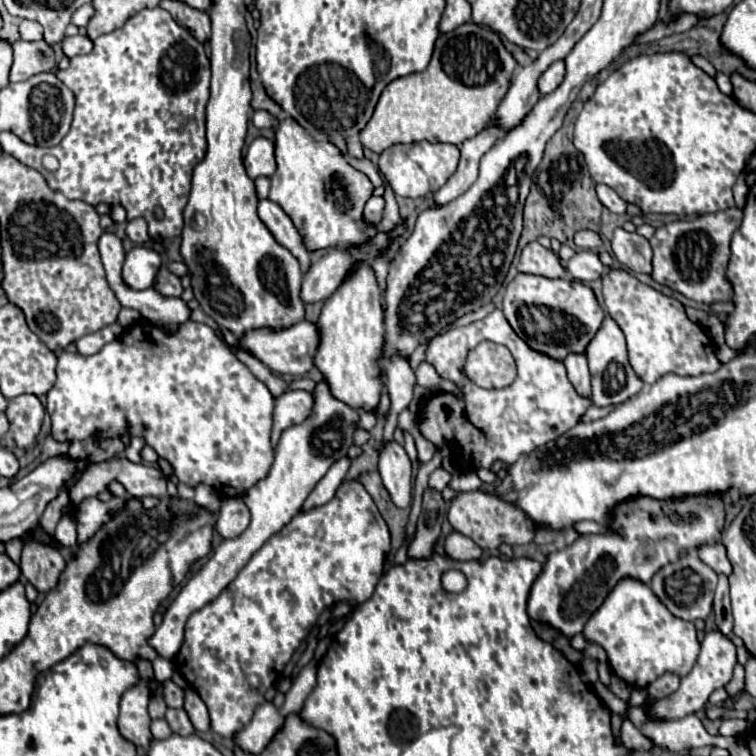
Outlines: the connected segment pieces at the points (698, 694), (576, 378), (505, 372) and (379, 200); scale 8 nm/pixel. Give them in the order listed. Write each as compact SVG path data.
M718 629L706 633L706 637L702 641L702 651L698 655L698 661L692 667L692 671L686 677L682 677L680 689L676 693L672 693L670 697L664 697L664 699L652 699L650 695L646 695L646 701L644 701L642 709L646 711L648 721L674 721L674 719L682 719L690 713L700 711L704 707L704 703L708 701L710 693L714 689L724 687L732 679L734 665L736 665L736 647L734 647L734 643L726 635L722 635Z
M568 355L564 361L568 379L572 387L578 391L578 395L590 399L590 373L588 373L588 363L584 355Z
M482 341L468 353L468 379L484 389L508 387L516 379L516 363L512 353L498 343Z
M372 195L372 197L366 201L362 219L366 219L366 223L370 223L370 225L378 225L380 219L382 219L382 209L384 209L384 197Z

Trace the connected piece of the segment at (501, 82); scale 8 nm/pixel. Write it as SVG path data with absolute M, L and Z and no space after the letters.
M464 23L450 33L440 33L430 65L420 73L394 79L382 91L372 119L360 133L362 145L374 153L382 153L396 143L426 139L460 145L472 139L494 117L512 83L516 65L500 35L490 27Z

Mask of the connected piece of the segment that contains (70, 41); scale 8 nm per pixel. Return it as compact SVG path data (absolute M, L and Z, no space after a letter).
M74 35L74 37L66 37L62 41L62 51L66 57L76 57L76 55L82 55L82 53L90 53L92 51L92 41L88 35Z

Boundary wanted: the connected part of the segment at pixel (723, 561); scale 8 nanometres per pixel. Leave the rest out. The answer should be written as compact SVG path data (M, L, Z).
M722 541L718 543L712 543L712 545L702 545L698 547L698 557L710 565L716 573L724 573L724 575L729 576L732 573L732 565L726 557L726 547Z

